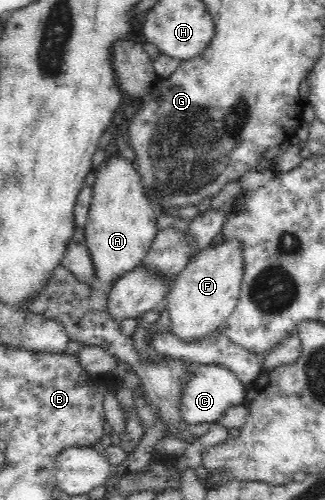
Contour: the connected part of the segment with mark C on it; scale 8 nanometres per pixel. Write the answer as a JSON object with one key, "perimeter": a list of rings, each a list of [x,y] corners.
{"perimeter":[[[200,364],[196,367],[194,375],[190,377],[190,381],[186,382],[178,409],[181,419],[190,425],[212,423],[216,422],[229,407],[242,404],[244,397],[245,387],[243,383],[228,367],[217,364]]]}

